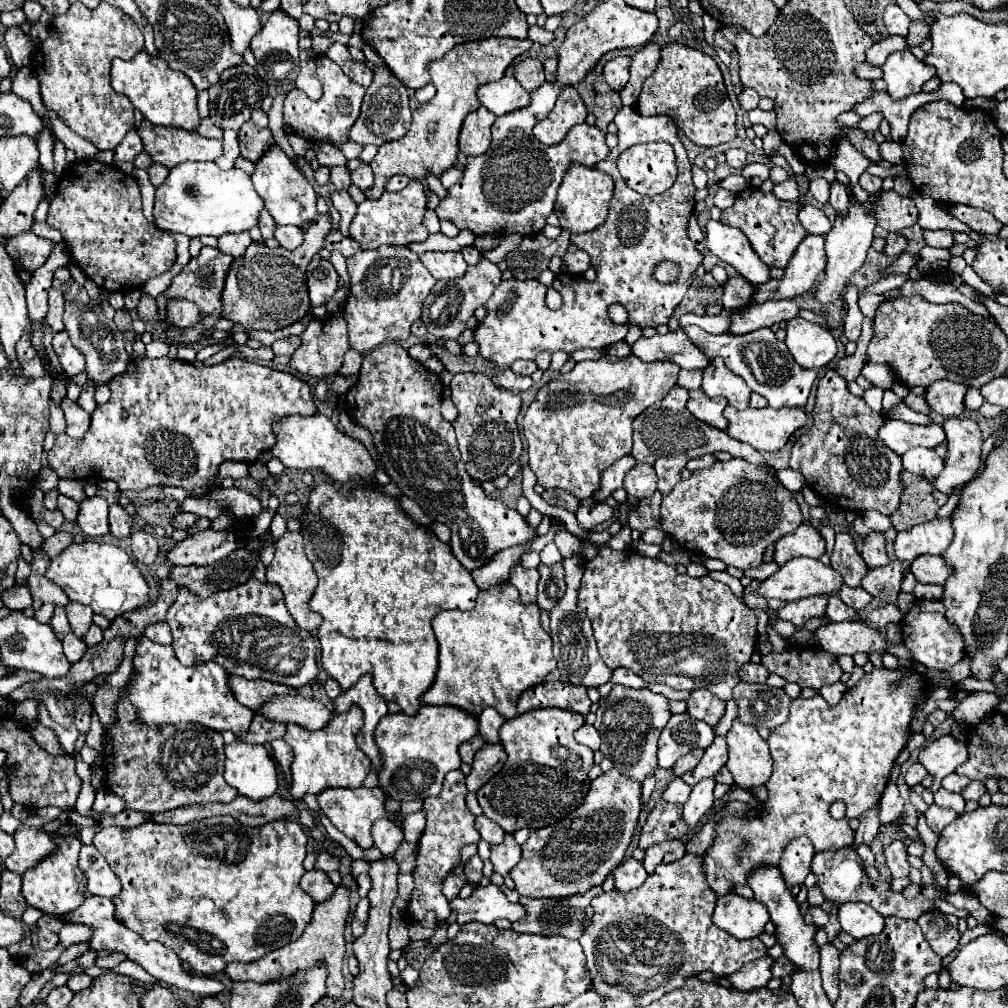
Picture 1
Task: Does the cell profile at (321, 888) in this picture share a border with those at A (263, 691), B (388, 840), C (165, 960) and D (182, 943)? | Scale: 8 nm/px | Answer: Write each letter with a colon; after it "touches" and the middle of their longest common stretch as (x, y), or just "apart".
A: apart
B: apart
C: apart
D: touches (305, 891)

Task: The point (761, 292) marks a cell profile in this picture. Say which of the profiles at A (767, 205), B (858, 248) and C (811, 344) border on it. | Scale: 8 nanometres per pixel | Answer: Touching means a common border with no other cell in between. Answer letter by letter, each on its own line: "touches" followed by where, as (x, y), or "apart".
A: touches (795, 250)
B: touches (826, 261)
C: apart

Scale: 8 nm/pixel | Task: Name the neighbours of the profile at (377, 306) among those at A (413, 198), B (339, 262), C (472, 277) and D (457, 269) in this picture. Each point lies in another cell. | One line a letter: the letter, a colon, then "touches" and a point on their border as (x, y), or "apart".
A: touches (383, 245)
B: touches (348, 273)
C: touches (425, 299)
D: touches (427, 269)

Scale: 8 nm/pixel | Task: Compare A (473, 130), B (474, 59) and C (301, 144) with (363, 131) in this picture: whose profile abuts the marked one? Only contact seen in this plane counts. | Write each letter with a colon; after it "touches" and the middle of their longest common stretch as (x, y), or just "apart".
A: apart
B: touches (400, 136)
C: apart

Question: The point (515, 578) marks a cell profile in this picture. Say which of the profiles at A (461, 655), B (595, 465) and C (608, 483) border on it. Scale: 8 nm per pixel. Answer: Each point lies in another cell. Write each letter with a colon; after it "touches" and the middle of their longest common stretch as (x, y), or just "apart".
A: touches (519, 594)
B: apart
C: apart

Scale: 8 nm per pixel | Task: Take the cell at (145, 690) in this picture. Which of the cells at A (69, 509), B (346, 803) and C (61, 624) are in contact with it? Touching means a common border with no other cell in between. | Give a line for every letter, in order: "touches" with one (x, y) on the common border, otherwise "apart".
A: apart
B: apart
C: apart

